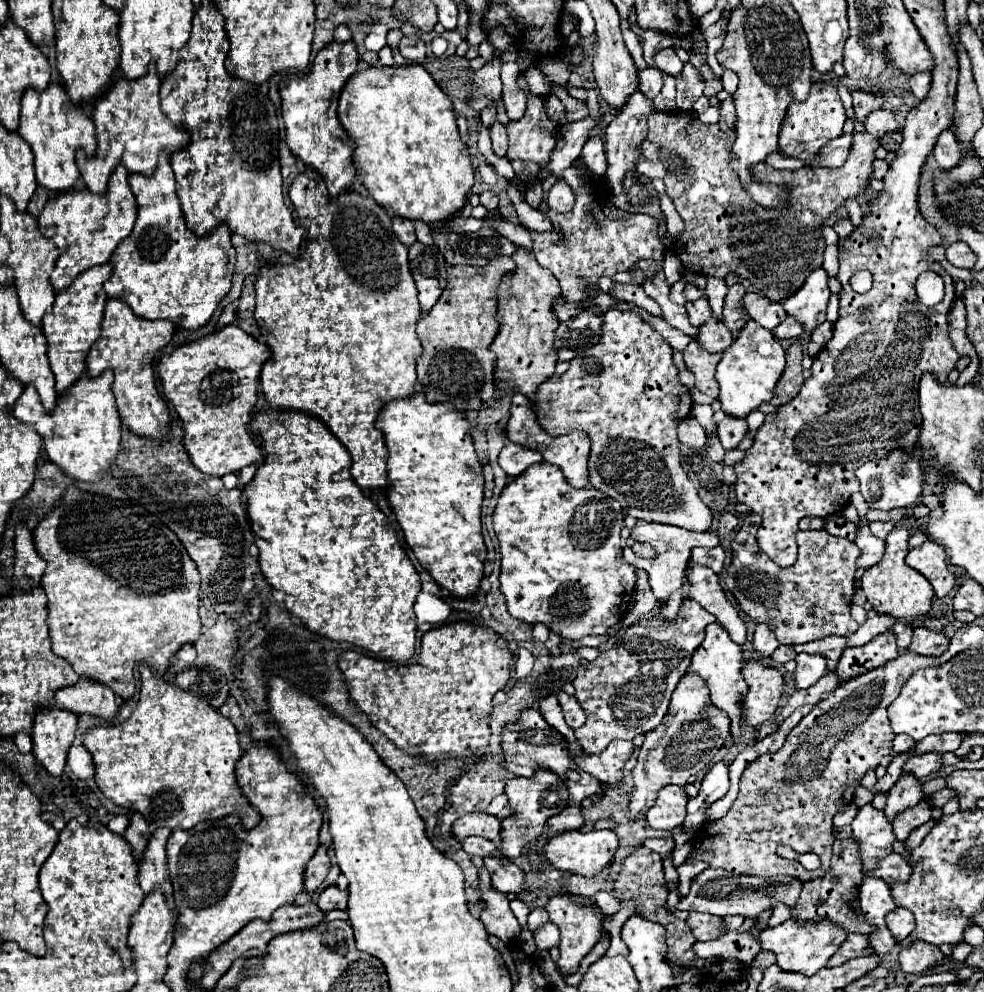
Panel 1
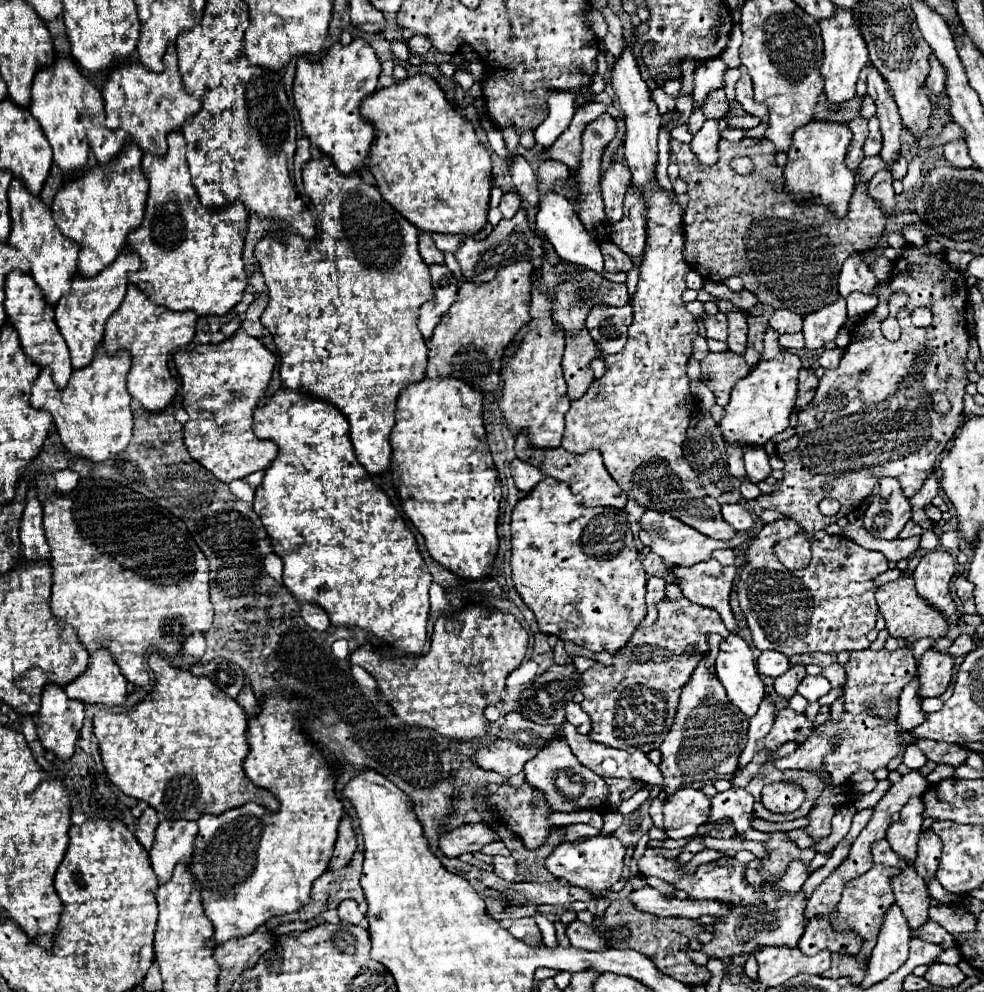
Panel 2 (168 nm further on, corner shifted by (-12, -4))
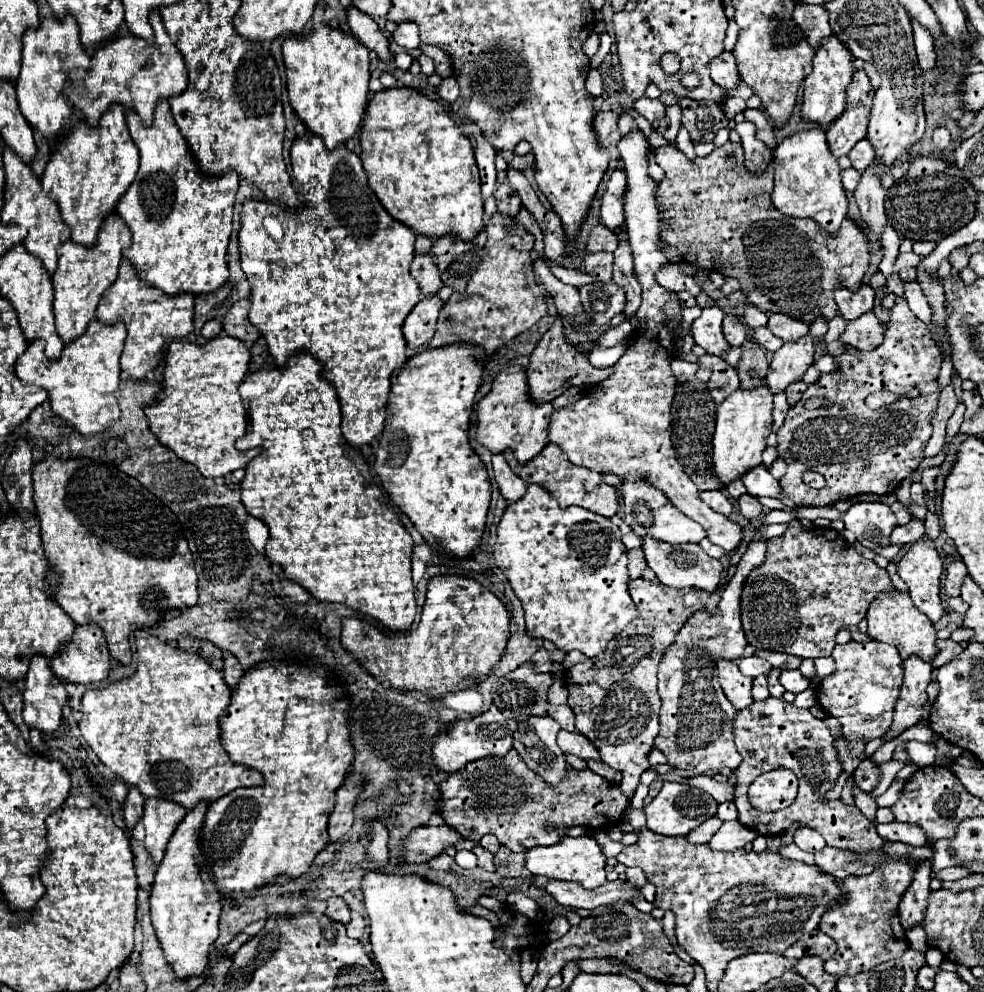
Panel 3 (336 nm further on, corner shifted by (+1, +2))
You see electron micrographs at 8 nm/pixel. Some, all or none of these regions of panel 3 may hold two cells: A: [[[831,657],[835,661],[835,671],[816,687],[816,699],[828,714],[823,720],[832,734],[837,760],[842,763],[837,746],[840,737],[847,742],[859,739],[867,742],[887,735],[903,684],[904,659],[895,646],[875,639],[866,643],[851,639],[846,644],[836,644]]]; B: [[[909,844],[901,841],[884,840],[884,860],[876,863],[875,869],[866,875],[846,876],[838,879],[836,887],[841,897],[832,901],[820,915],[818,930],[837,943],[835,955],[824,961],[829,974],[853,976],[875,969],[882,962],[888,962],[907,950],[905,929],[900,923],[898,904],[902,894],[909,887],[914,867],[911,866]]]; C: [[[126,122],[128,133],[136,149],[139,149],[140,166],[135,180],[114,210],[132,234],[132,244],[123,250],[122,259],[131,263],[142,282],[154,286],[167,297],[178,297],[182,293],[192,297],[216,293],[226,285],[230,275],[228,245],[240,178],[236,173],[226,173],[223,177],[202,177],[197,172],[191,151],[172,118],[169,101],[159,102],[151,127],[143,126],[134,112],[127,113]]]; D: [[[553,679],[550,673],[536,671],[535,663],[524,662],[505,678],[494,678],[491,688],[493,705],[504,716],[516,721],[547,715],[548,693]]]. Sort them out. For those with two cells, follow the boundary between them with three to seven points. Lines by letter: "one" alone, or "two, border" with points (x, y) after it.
A: two, border (828, 715), (832, 715), (838, 721), (842, 728), (841, 734), (843, 736)
B: one
C: one
D: one

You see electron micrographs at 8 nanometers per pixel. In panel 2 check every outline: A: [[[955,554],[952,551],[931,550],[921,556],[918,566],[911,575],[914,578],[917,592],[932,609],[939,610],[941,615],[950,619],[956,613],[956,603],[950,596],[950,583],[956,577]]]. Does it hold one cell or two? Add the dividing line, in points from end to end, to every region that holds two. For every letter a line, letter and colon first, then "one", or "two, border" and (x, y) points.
A: one

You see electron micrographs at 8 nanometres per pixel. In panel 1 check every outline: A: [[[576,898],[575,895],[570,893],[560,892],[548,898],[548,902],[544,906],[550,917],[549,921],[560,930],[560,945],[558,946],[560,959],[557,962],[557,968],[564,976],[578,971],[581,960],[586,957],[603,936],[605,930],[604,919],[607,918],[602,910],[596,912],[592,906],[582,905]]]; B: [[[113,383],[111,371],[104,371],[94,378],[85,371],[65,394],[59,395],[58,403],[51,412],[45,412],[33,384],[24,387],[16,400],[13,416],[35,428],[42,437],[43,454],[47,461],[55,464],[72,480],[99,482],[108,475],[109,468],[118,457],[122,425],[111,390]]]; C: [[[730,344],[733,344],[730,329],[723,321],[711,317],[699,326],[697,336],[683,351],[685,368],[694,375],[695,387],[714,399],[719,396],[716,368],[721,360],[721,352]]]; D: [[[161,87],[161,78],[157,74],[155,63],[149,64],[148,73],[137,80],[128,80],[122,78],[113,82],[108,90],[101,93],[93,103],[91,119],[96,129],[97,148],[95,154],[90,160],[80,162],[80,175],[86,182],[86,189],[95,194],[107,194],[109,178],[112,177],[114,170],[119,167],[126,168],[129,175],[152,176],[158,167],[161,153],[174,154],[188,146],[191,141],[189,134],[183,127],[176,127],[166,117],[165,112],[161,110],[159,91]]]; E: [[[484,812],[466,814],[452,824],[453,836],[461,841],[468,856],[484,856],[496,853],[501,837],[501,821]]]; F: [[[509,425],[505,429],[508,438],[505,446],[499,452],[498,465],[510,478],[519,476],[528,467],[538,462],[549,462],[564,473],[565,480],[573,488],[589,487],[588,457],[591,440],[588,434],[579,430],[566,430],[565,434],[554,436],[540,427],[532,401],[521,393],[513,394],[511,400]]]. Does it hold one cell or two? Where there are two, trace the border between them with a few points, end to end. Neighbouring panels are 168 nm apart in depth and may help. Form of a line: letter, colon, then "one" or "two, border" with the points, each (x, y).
A: one
B: one
C: two, border (694, 338), (704, 349), (720, 353)
D: one
E: two, border (461, 841), (469, 835), (478, 835), (497, 841)
F: two, border (508, 440), (521, 446), (531, 447), (540, 453), (543, 460)

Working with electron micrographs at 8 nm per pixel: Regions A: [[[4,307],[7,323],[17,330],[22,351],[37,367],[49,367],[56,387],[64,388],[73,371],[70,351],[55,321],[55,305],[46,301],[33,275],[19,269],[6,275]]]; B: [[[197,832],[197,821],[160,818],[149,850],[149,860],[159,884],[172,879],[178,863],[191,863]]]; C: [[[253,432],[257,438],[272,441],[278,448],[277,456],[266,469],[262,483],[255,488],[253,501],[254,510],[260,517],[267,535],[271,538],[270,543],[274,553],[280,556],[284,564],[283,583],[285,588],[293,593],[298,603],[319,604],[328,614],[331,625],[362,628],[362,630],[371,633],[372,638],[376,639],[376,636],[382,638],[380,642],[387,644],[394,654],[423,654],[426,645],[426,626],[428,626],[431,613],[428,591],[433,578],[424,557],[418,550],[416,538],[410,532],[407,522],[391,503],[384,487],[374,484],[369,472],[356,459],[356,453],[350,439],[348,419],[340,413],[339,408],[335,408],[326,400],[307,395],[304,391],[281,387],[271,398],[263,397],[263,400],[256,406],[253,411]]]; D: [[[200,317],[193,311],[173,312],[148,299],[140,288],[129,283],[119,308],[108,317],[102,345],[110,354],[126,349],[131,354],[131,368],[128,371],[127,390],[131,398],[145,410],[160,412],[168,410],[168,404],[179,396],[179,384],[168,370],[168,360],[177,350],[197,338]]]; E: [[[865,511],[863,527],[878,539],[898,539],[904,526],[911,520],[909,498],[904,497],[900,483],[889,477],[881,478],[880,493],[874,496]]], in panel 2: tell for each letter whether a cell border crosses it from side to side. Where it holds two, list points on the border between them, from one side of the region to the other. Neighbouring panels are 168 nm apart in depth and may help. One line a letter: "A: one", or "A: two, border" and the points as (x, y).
A: one
B: one
C: one
D: one
E: one

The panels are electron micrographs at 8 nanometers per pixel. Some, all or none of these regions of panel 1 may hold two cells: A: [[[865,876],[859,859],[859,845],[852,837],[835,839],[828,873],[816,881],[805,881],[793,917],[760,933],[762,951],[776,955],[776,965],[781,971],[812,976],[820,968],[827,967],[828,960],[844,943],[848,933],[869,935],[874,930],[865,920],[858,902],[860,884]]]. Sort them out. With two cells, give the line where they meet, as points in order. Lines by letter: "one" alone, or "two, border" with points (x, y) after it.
A: two, border (793, 916), (800, 919), (828, 918), (849, 932)

